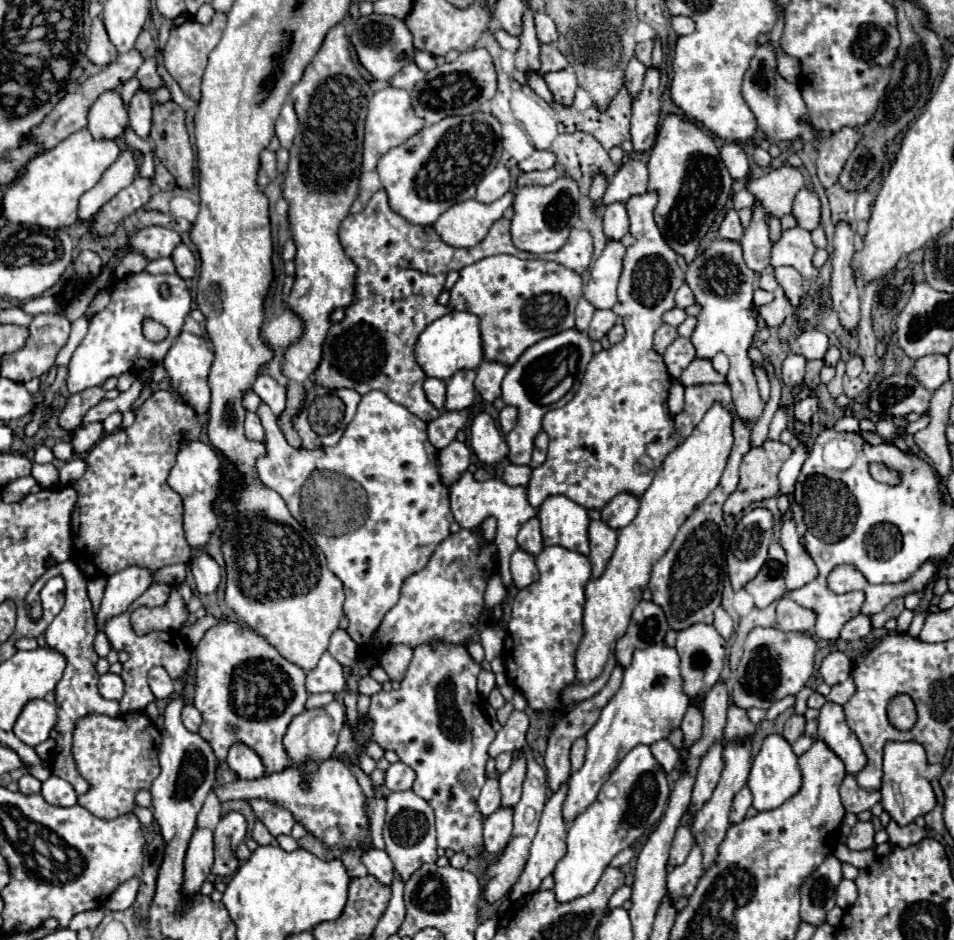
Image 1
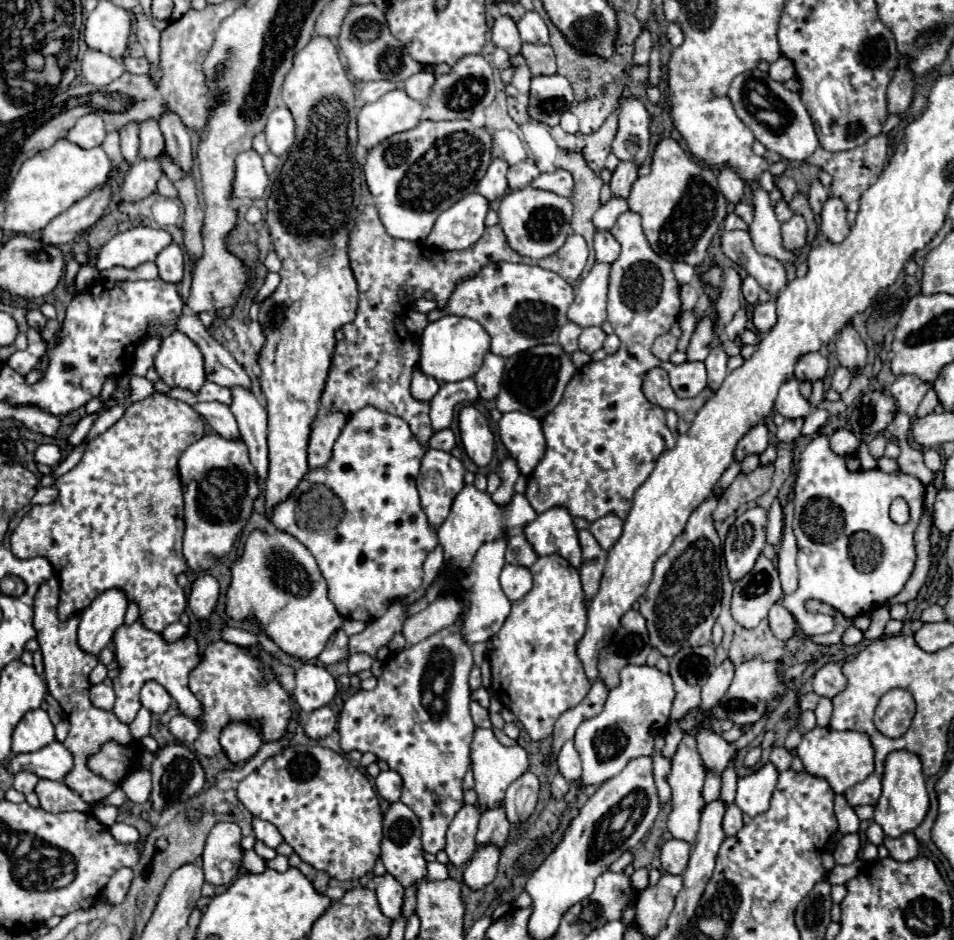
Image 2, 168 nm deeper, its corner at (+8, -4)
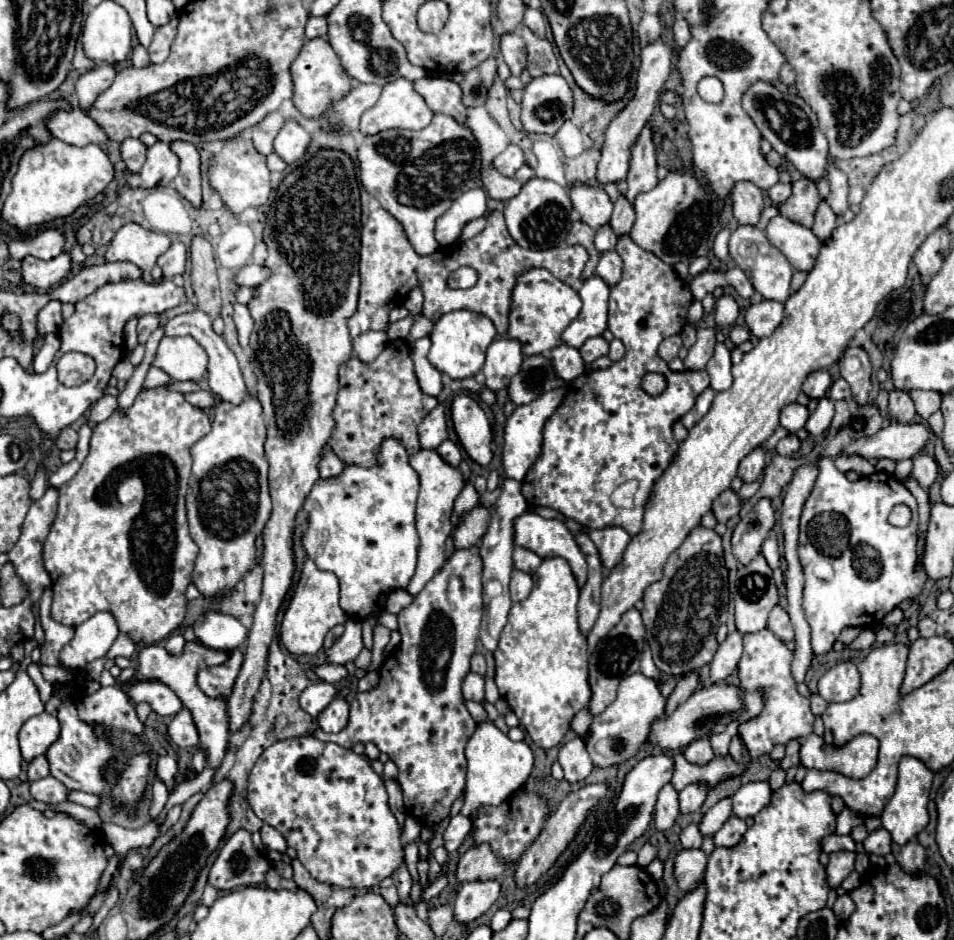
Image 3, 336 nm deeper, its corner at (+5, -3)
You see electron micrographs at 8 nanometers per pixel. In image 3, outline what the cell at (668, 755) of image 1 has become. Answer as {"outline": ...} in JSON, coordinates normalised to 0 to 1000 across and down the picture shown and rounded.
{"outline":[[[703,834],[695,836],[691,840],[691,851],[689,851],[689,857],[687,857],[687,883],[691,885],[697,885],[697,883],[703,883],[703,879],[708,877],[712,868],[712,851],[710,851],[710,843],[708,838],[703,838]]]}

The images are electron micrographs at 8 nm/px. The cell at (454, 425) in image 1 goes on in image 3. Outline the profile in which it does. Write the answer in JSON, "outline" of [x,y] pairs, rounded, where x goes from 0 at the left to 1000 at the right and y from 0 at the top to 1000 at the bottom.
{"outline":[[[466,468],[466,470],[458,477],[458,481],[460,481],[460,485],[462,485],[469,494],[481,496],[481,491],[483,491],[483,481],[481,481],[481,477],[479,477],[473,468]]]}

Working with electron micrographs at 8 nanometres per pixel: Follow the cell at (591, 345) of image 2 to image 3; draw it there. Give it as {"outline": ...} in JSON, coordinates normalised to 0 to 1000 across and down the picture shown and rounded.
{"outline":[[[628,357],[628,360],[619,360],[619,362],[615,362],[615,364],[611,366],[611,370],[609,370],[607,374],[609,374],[613,387],[619,387],[619,385],[626,383],[628,379],[636,379],[638,366],[636,366],[634,360],[630,360],[630,357]]]}

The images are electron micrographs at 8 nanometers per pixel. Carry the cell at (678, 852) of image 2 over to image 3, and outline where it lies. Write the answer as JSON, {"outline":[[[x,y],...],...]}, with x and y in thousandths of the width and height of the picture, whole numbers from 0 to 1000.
{"outline":[[[714,904],[708,913],[708,934],[716,949],[724,949],[737,936],[741,909],[737,904]]]}

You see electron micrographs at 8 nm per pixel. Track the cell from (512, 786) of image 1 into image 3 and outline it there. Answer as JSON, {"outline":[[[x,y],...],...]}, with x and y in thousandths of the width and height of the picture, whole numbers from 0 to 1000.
{"outline":[[[492,902],[479,919],[479,938],[510,938],[527,934],[527,919],[519,919],[519,911],[510,902]]]}

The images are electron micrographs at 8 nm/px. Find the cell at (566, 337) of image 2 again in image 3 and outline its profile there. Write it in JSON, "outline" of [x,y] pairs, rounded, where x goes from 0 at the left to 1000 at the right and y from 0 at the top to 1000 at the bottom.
{"outline":[[[594,366],[580,370],[578,383],[580,383],[580,391],[584,396],[584,402],[592,404],[594,409],[601,406],[603,402],[607,402],[613,396],[613,385],[611,385],[607,372],[599,370]]]}

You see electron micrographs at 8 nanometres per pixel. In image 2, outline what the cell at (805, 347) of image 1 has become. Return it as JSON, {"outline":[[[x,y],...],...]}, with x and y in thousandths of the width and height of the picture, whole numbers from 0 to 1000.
{"outline":[[[851,373],[851,376],[843,376],[836,380],[832,388],[832,399],[839,405],[855,405],[866,399],[866,393],[868,393],[866,380],[857,373]]]}

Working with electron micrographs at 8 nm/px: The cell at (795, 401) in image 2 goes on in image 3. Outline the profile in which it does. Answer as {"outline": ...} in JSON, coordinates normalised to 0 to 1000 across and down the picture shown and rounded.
{"outline":[[[827,430],[819,438],[819,453],[825,455],[827,460],[835,460],[835,457],[840,457],[844,453],[846,445],[848,445],[848,436],[844,432]]]}

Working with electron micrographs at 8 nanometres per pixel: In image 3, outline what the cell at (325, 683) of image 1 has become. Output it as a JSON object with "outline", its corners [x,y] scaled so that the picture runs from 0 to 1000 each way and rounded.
{"outline":[[[332,726],[332,728],[326,728],[320,732],[320,736],[313,743],[313,749],[322,760],[332,764],[351,740],[353,740],[353,732],[349,728]]]}

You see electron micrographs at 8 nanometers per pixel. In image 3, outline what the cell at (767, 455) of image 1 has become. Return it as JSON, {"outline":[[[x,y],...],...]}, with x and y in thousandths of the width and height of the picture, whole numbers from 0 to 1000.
{"outline":[[[764,519],[762,523],[758,523],[758,526],[747,534],[747,540],[745,540],[745,543],[747,543],[752,555],[760,557],[764,551],[773,549],[775,540],[777,540],[777,532],[775,532],[773,526]]]}

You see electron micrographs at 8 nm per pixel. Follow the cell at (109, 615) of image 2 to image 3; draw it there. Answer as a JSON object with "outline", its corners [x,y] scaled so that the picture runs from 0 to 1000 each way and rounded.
{"outline":[[[102,651],[79,668],[77,681],[62,694],[62,706],[87,713],[93,704],[110,698],[123,677],[121,657],[114,651]]]}

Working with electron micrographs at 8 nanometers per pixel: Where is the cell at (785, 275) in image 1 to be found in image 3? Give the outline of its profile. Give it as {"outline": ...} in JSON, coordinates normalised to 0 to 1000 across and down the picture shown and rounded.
{"outline":[[[773,240],[764,253],[764,270],[770,277],[770,281],[783,291],[791,311],[796,311],[802,319],[823,321],[827,317],[827,313],[829,313],[827,302],[829,302],[831,285],[829,285],[827,277],[804,255],[800,245],[787,243],[787,240]]]}

